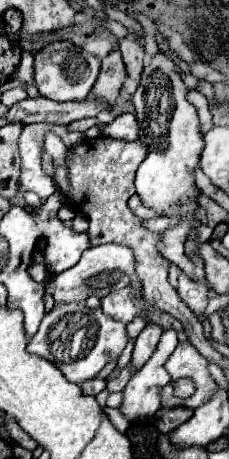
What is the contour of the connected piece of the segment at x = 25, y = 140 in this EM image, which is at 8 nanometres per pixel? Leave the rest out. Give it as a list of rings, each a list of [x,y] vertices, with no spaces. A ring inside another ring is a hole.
[[[28,124],[20,136],[20,154],[22,154],[22,172],[20,184],[26,190],[36,192],[42,200],[46,200],[54,192],[52,178],[42,170],[42,150],[44,150],[44,136],[52,132],[54,126],[44,124]]]

